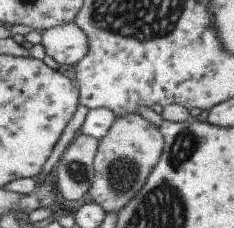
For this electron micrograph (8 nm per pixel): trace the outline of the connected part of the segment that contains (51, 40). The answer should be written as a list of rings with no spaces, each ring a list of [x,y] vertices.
[[[75,22],[48,29],[42,33],[41,44],[46,55],[56,63],[74,67],[88,55],[90,41]]]

